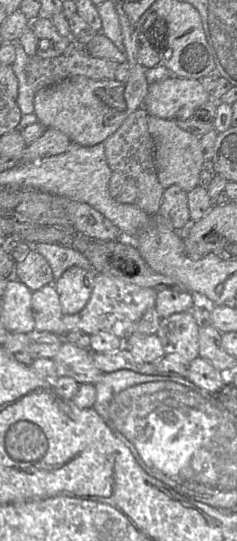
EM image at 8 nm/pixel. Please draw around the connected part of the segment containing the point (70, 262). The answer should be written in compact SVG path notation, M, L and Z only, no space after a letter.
M33 243L30 245L30 250L36 250L49 263L53 273L53 283L60 278L63 272L72 267L77 266L86 270L91 270L91 263L79 251L58 244L48 243Z

